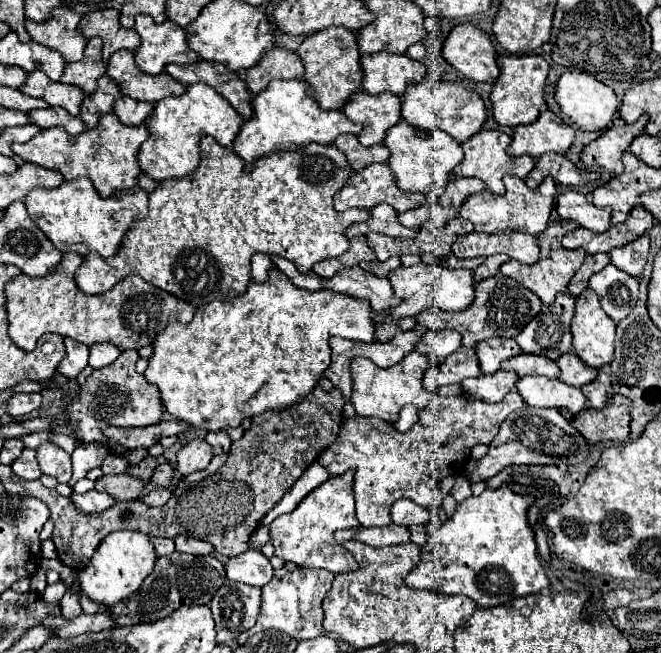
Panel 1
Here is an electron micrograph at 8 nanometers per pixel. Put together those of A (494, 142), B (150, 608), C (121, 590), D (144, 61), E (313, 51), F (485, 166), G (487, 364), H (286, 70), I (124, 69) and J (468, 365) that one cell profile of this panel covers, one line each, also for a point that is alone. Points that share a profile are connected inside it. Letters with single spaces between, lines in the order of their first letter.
A F
B
C
D
E
G
H
I
J

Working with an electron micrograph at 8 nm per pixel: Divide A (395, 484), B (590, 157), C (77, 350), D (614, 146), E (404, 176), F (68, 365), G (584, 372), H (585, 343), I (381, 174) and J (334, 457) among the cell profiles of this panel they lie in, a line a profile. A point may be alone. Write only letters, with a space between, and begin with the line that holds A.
A J
B D
C F
E
G
H
I

